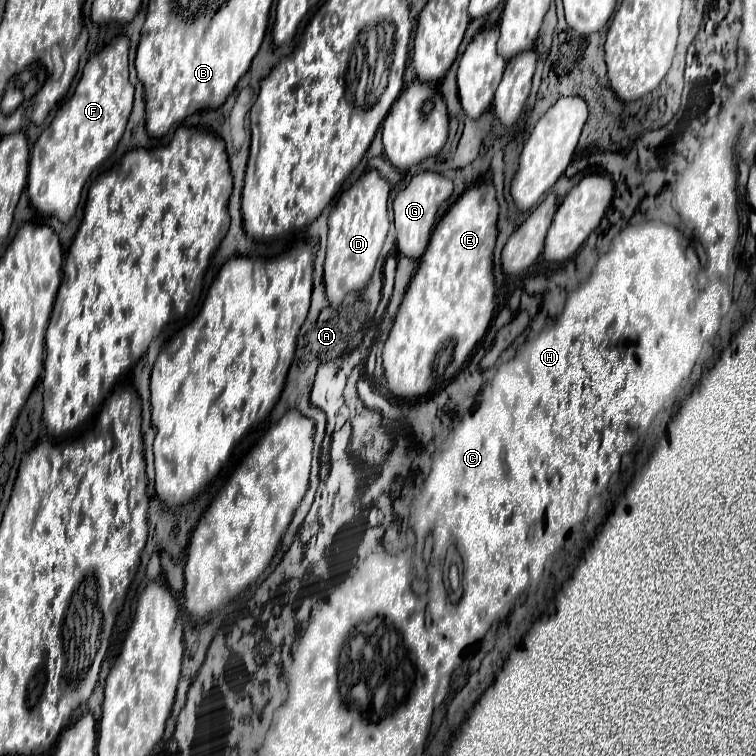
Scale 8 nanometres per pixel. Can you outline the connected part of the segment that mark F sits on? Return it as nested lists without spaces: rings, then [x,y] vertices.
[[[118,35],[98,51],[86,65],[70,101],[58,109],[50,127],[38,137],[28,171],[28,197],[36,211],[68,223],[80,203],[86,179],[120,141],[134,103],[134,87],[128,81],[128,49],[130,39]]]

